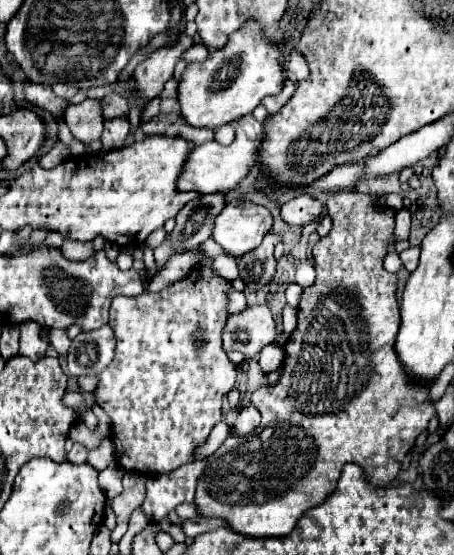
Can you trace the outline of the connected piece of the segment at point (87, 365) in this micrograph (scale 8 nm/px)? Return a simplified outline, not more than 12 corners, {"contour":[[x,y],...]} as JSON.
{"contour":[[113,328],[73,338],[71,376],[97,376],[113,362]]}

